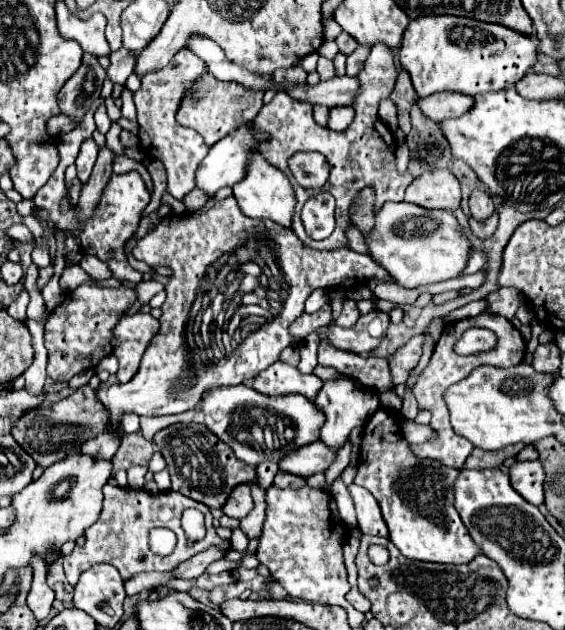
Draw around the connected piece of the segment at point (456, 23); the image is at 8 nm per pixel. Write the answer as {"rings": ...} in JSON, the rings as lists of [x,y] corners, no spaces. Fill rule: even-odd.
{"rings":[[[421,16],[413,20],[401,42],[399,60],[409,72],[419,98],[437,92],[477,96],[515,86],[537,64],[537,36],[513,32],[501,24],[463,16]]]}

